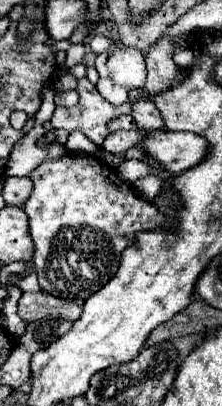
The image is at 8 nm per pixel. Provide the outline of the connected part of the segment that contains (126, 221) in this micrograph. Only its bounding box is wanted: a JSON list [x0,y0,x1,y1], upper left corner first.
[24,153,178,301]

